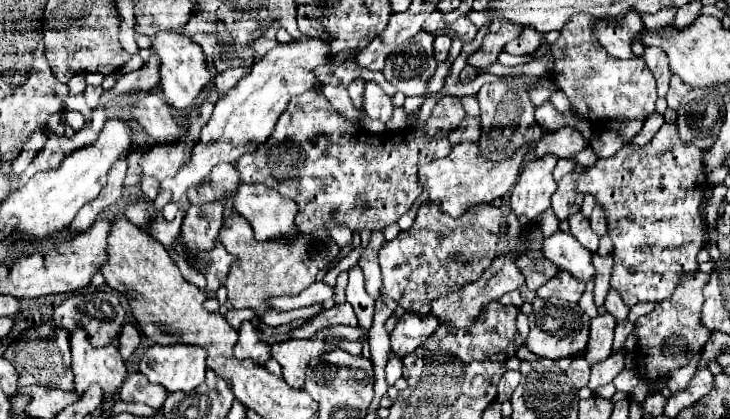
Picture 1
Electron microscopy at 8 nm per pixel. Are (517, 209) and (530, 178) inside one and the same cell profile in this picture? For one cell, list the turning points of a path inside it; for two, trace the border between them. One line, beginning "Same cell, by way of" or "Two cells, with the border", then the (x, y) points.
Same cell, by way of (519, 207), (523, 192)

